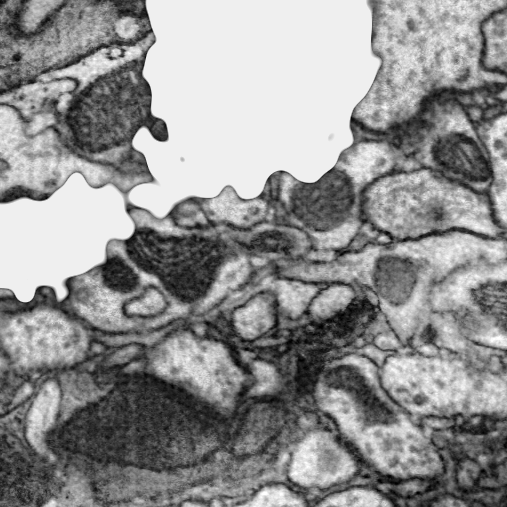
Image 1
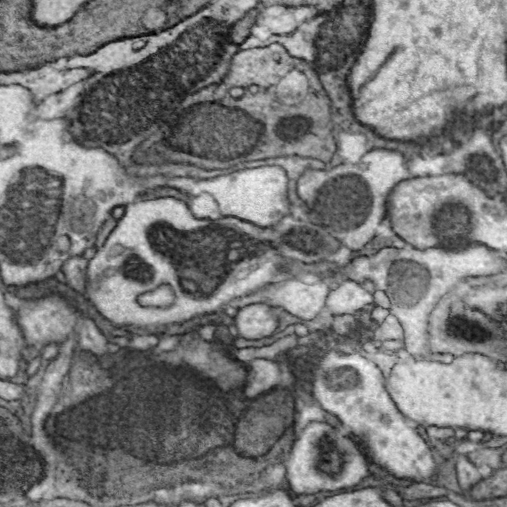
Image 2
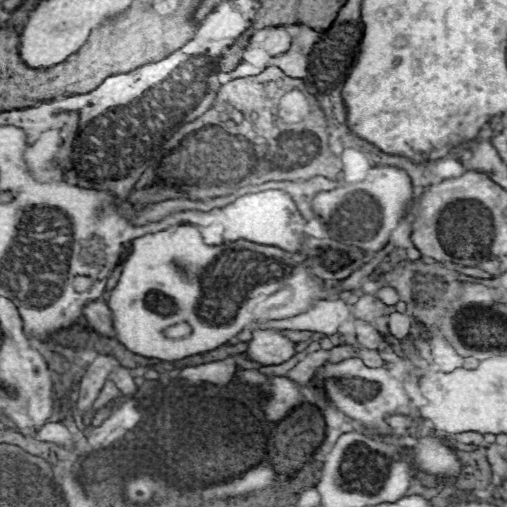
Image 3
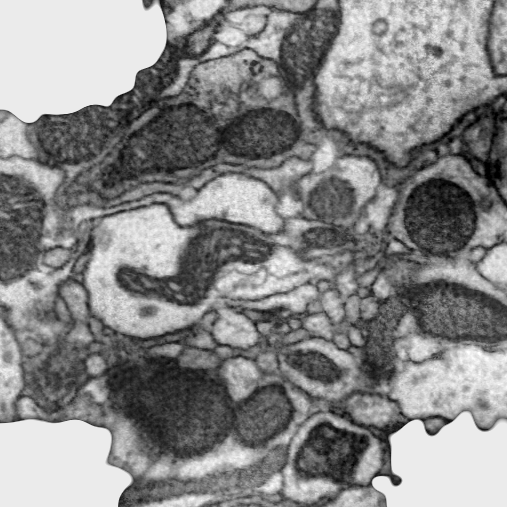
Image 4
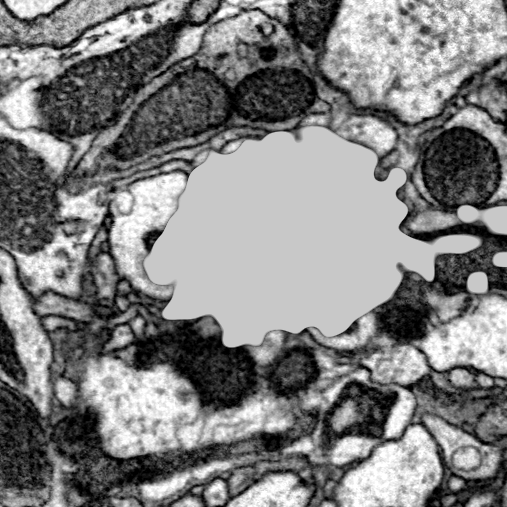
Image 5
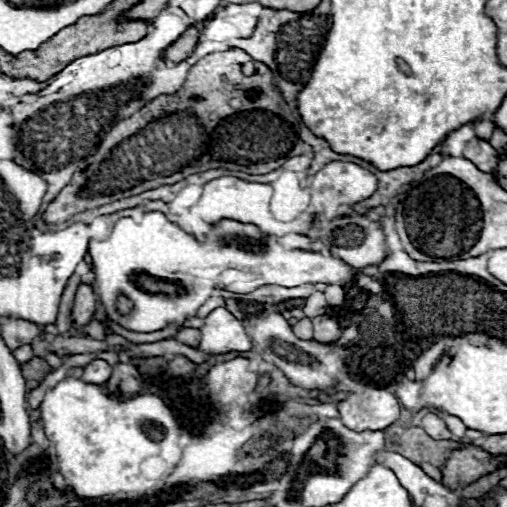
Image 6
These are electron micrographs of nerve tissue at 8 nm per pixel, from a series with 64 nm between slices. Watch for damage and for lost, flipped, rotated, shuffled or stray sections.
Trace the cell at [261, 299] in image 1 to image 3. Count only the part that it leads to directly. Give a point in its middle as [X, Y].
[269, 347]

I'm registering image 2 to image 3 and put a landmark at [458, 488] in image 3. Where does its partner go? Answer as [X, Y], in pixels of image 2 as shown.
[423, 482]

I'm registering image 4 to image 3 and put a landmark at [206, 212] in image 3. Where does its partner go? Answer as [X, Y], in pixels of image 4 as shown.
[179, 191]

